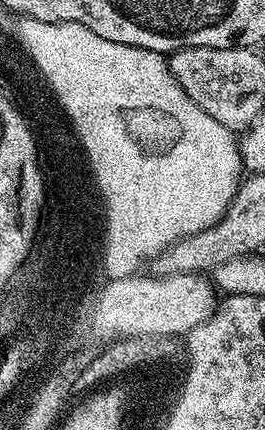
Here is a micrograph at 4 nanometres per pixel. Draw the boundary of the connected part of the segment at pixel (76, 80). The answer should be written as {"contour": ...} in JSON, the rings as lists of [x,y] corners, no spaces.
{"contour":[[[34,20],[25,22],[22,27],[25,35],[25,43],[29,43],[29,50],[33,51],[34,58],[41,63],[41,68],[52,79],[54,86],[57,86],[57,93],[64,99],[68,106],[69,113],[76,118],[77,127],[80,127],[81,137],[85,139],[85,146],[89,149],[89,154],[94,159],[97,178],[100,179],[101,190],[105,191],[108,198],[109,215],[109,270],[113,274],[125,274],[125,270],[131,270],[136,275],[142,269],[145,262],[157,257],[158,254],[168,250],[175,242],[182,242],[192,234],[203,232],[207,228],[216,226],[217,221],[229,211],[229,205],[233,203],[233,197],[237,195],[237,187],[243,178],[243,167],[241,164],[241,147],[234,131],[229,130],[215,116],[207,116],[187,92],[175,80],[175,76],[169,67],[168,57],[154,50],[148,50],[142,46],[132,46],[131,44],[115,44],[115,40],[103,40],[103,36],[95,36],[91,28],[87,28],[78,22],[44,22]]]}

